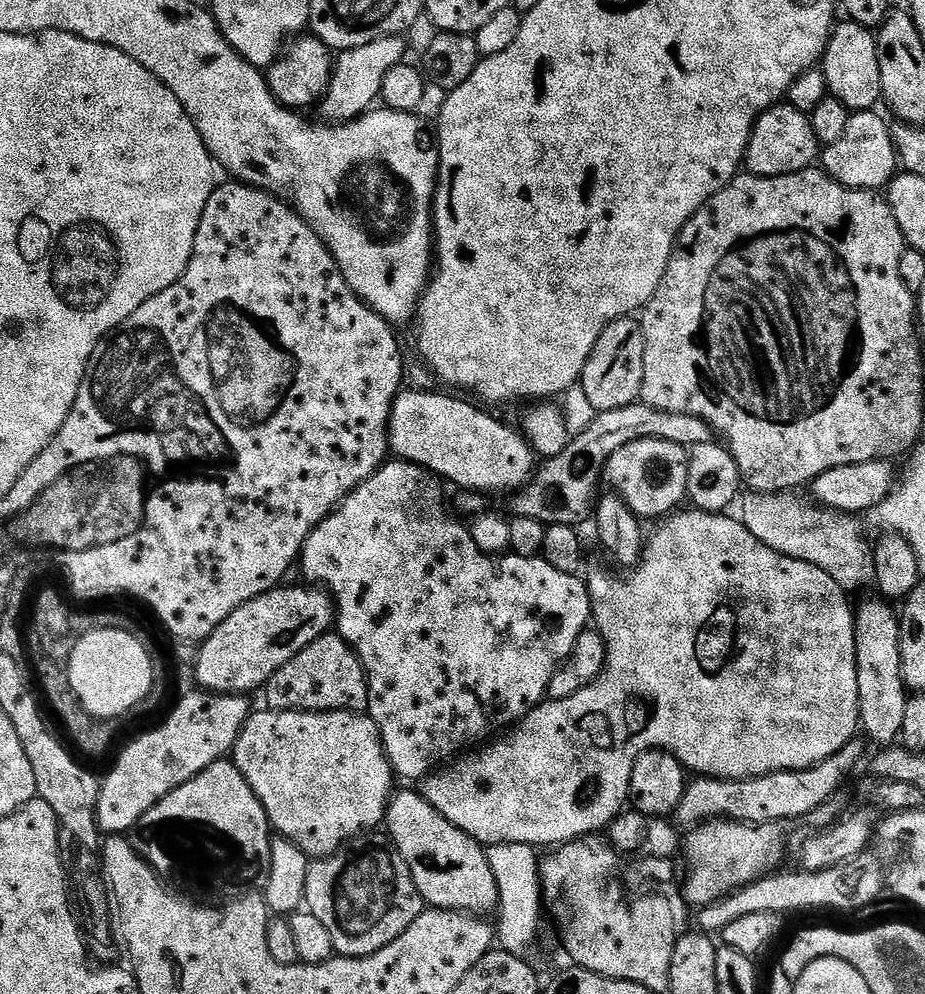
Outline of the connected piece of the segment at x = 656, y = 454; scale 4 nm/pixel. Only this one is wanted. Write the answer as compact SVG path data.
M635 440L609 458L604 467L603 479L615 495L620 496L630 506L635 516L645 521L659 521L675 513L685 503L688 495L689 449L674 442L661 440Z

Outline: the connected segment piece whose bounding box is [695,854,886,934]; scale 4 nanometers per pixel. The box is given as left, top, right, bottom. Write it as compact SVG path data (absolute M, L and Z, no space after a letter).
M865 854L849 863L847 867L821 868L819 870L808 870L812 872L784 872L777 871L775 874L760 877L759 880L742 886L737 892L731 892L718 902L699 909L695 913L695 927L705 934L720 934L730 922L743 918L745 914L770 914L779 912L804 912L807 908L837 908L840 912L856 912L867 904L872 904L883 892L886 892L886 872L883 872L878 865L872 864L871 855Z

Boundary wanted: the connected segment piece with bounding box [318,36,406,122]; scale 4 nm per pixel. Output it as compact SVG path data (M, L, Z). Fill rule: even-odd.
M387 36L366 42L366 46L339 53L334 60L332 81L318 104L318 109L324 115L321 117L328 122L347 122L369 111L380 100L382 78L386 78L387 72L394 70L394 66L405 63L404 48L406 44L400 36Z

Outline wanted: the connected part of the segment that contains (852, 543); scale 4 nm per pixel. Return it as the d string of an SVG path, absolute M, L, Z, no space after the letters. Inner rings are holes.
M754 492L743 495L740 502L742 514L740 520L760 542L770 546L776 553L794 558L796 561L808 562L825 570L838 586L845 592L873 587L877 580L877 571L874 570L875 551L871 543L867 542L853 515L834 511L818 504L806 503L800 500L795 493Z

